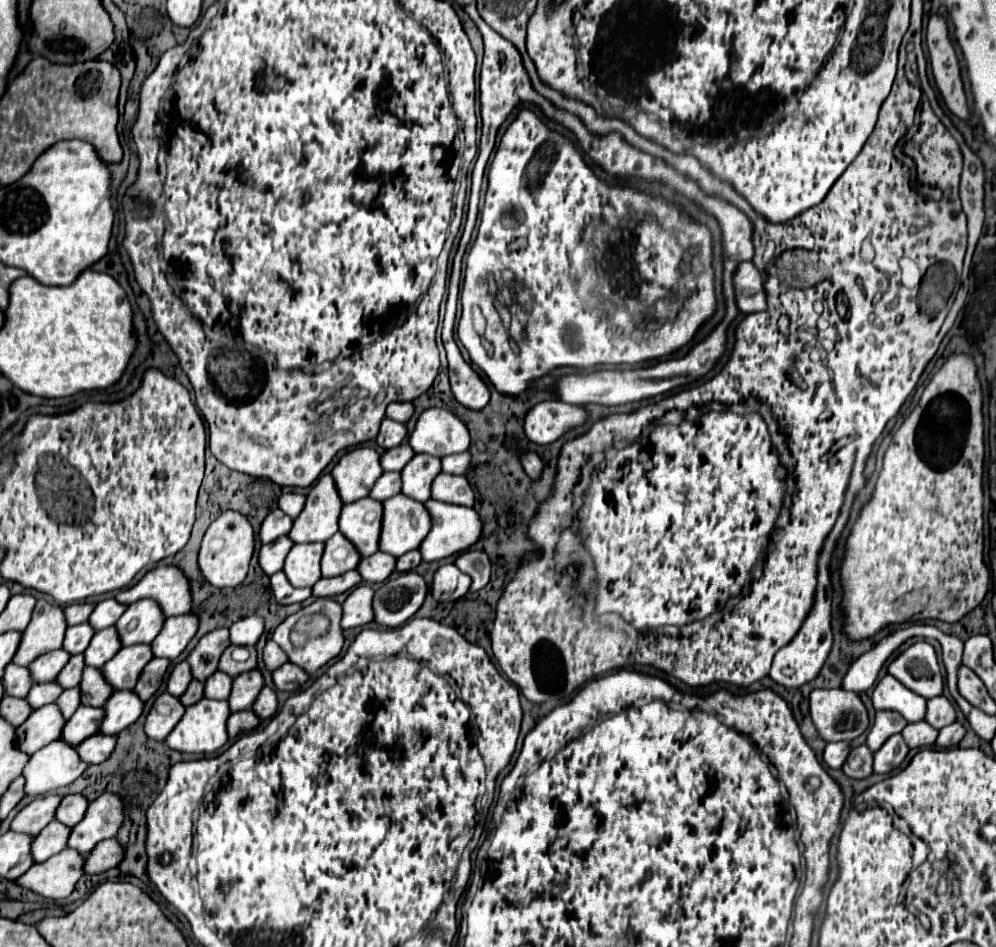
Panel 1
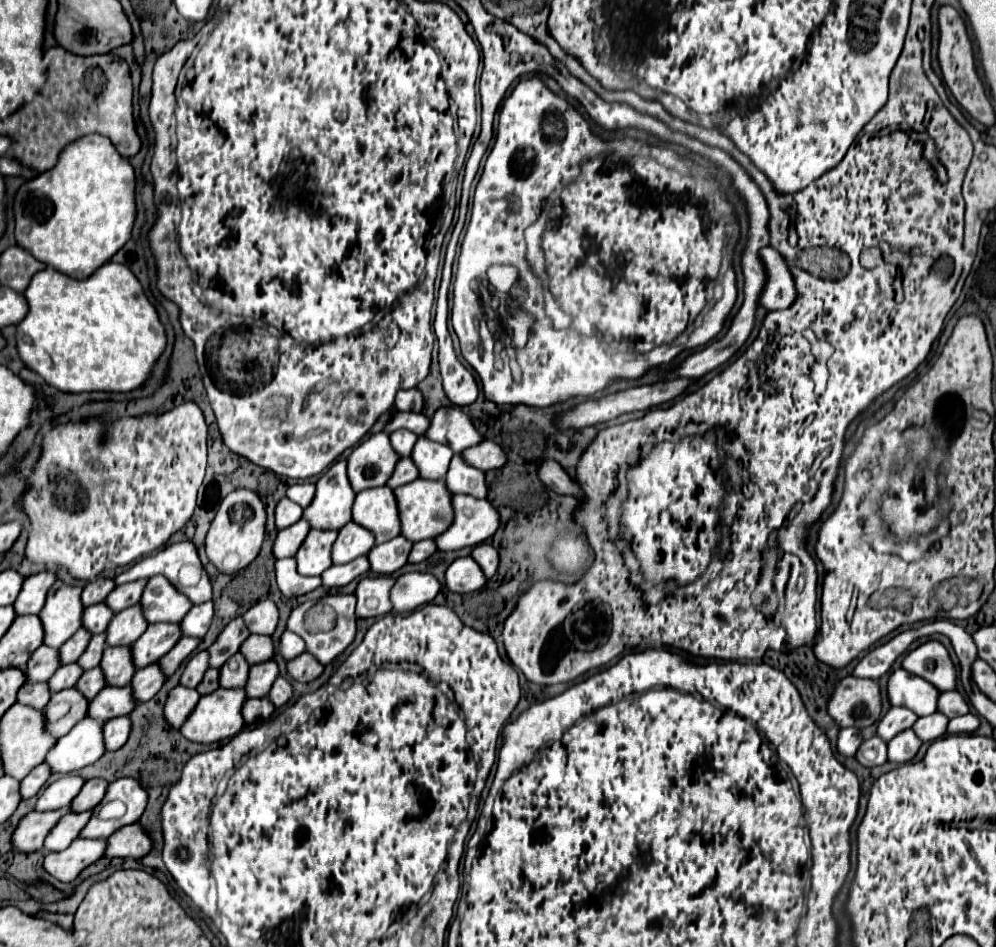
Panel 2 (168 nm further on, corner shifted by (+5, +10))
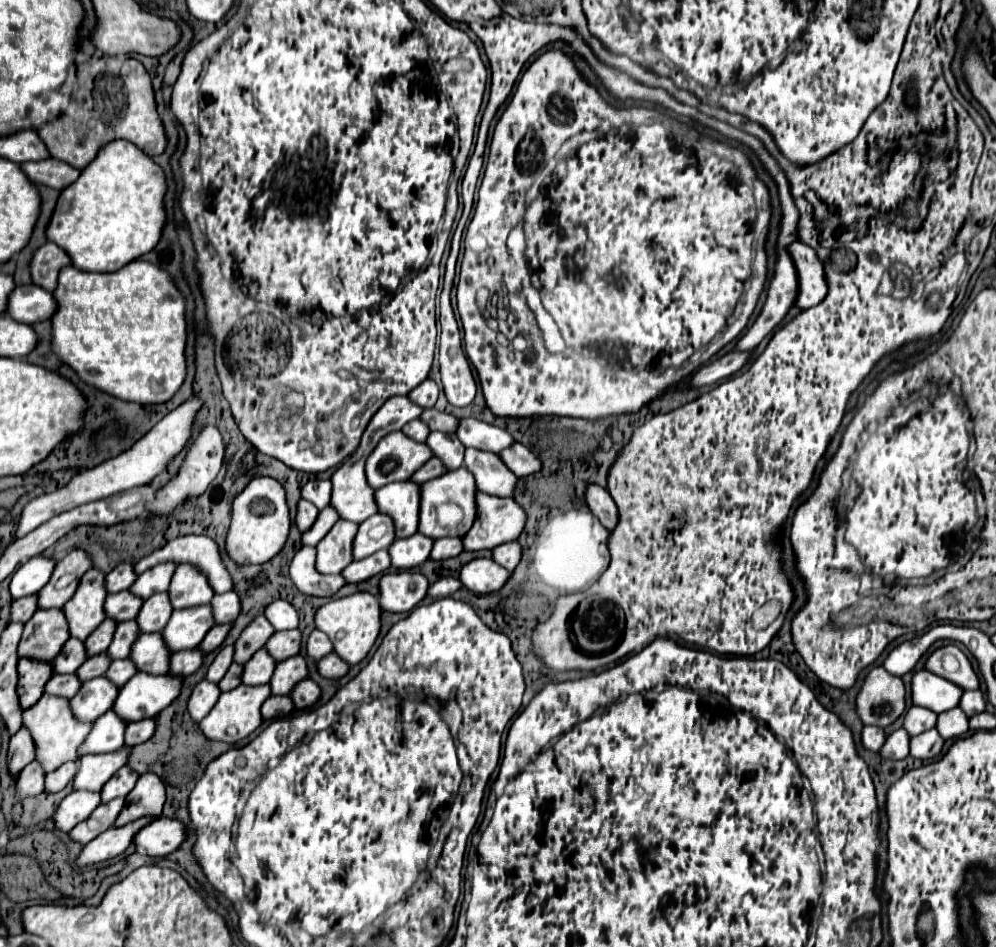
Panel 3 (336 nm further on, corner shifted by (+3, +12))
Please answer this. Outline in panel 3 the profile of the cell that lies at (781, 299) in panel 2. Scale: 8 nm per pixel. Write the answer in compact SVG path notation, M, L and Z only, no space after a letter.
M801 242L789 244L787 250L797 268L795 306L801 310L817 306L823 300L823 294L827 292L827 286L823 282L823 264L817 260L815 250Z

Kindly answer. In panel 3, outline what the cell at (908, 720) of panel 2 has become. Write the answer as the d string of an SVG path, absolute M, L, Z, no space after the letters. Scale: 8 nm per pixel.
M911 706L907 708L907 712L903 714L903 728L907 730L909 736L921 734L923 730L929 730L935 726L935 718L937 714L927 710L927 708L919 708L919 706Z

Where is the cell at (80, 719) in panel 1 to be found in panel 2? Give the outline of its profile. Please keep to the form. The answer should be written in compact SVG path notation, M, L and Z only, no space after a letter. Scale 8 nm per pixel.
M107 686L89 704L87 716L93 720L107 722L117 716L129 716L137 708L133 688L129 686Z

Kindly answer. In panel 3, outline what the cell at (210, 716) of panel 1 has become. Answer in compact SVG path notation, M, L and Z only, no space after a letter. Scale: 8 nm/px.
M263 684L263 686L237 686L233 688L231 692L223 692L217 700L217 704L211 708L211 712L199 722L199 728L203 732L205 738L209 740L221 740L221 742L239 742L243 738L247 738L261 722L261 702L265 702L267 698L271 696L269 692L269 686Z

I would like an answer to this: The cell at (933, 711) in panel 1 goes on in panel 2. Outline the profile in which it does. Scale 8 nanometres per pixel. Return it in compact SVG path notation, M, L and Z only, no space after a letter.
M953 690L953 692L941 692L941 696L939 696L939 710L945 716L955 718L959 714L967 714L971 708L969 708L967 698L961 692Z

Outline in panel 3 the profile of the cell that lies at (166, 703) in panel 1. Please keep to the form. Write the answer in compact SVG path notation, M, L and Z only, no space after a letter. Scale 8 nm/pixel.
M201 680L201 682L193 688L193 692L191 692L191 696L189 696L189 702L187 702L187 712L189 712L191 720L193 720L193 722L203 720L203 718L209 714L211 706L215 706L219 694L221 694L221 692L219 692L217 684L211 684L211 682L207 682L207 680Z

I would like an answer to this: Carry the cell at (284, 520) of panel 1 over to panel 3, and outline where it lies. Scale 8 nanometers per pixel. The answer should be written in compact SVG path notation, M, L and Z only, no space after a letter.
M299 500L299 502L297 502L297 514L295 514L295 524L297 524L297 528L299 528L301 532L309 530L311 524L315 522L317 514L319 514L319 510L317 510L315 506L311 506L311 502Z

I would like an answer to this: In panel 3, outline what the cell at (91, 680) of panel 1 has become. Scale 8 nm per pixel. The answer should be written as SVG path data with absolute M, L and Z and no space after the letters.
M141 634L129 652L129 660L135 662L139 672L167 674L167 658L171 652L163 648L161 634Z

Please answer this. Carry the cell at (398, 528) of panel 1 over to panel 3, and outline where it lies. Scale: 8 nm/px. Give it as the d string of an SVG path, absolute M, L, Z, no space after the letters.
M461 466L459 470L451 470L441 474L439 478L427 480L421 484L421 502L419 502L419 532L429 538L443 538L443 536L463 536L471 522L475 520L475 480L471 474Z

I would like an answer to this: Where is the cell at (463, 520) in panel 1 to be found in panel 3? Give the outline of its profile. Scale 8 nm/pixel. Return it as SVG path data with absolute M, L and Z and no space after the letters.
M475 494L477 516L463 536L463 550L491 550L503 542L513 542L525 526L523 508L513 498Z

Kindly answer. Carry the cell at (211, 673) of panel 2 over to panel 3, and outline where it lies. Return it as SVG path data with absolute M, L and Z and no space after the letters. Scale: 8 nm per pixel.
M233 662L233 664L229 666L229 670L225 672L225 676L221 678L221 682L217 684L217 686L219 686L219 690L221 690L221 692L227 692L227 690L233 690L235 686L239 686L239 684L241 684L241 682L239 682L241 672L243 672L243 666Z

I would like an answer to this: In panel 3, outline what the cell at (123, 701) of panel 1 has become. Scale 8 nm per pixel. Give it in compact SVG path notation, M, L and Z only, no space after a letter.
M199 648L175 652L169 658L169 676L189 676L193 674L203 662L203 652Z

